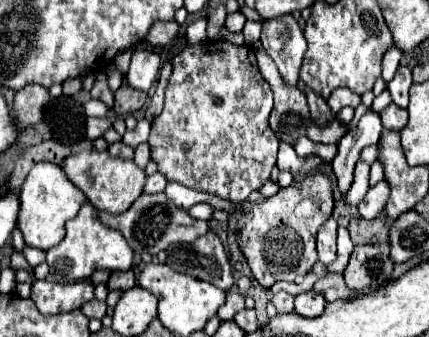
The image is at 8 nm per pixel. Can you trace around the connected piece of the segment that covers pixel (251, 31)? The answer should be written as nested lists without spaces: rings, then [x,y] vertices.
[[[246,20],[246,24],[244,24],[244,30],[242,30],[242,34],[244,34],[244,40],[246,40],[246,44],[254,46],[254,44],[256,44],[256,42],[260,40],[260,28],[262,28],[262,22]]]

